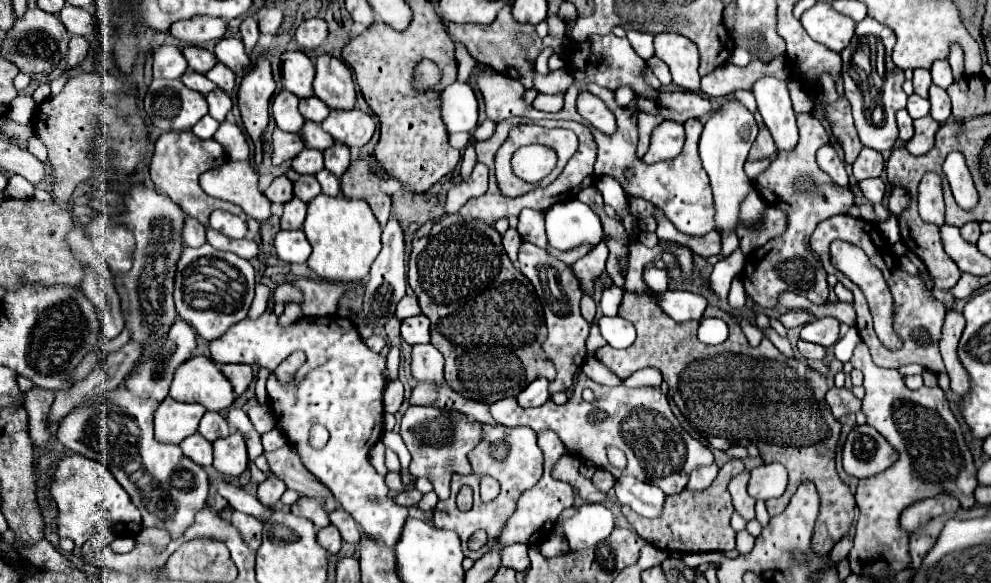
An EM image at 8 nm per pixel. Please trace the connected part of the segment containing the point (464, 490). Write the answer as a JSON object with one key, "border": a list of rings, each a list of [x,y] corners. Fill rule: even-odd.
{"border":[[[462,487],[457,495],[458,508],[462,511],[470,510],[472,507],[472,489],[470,487]]]}

